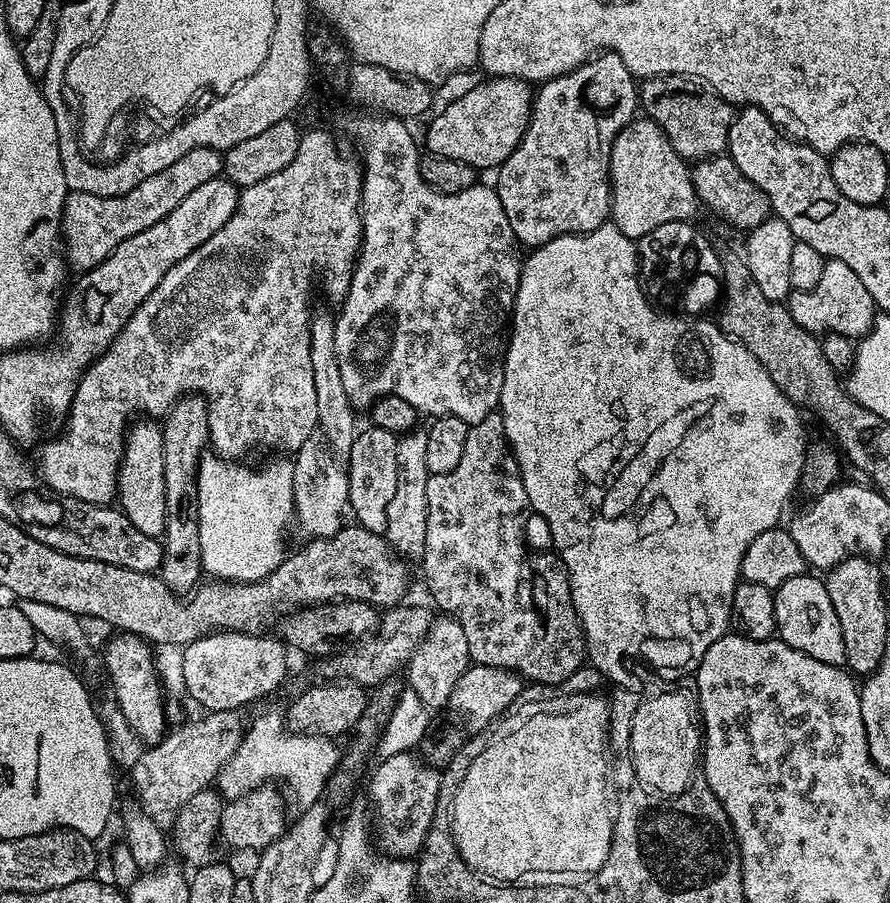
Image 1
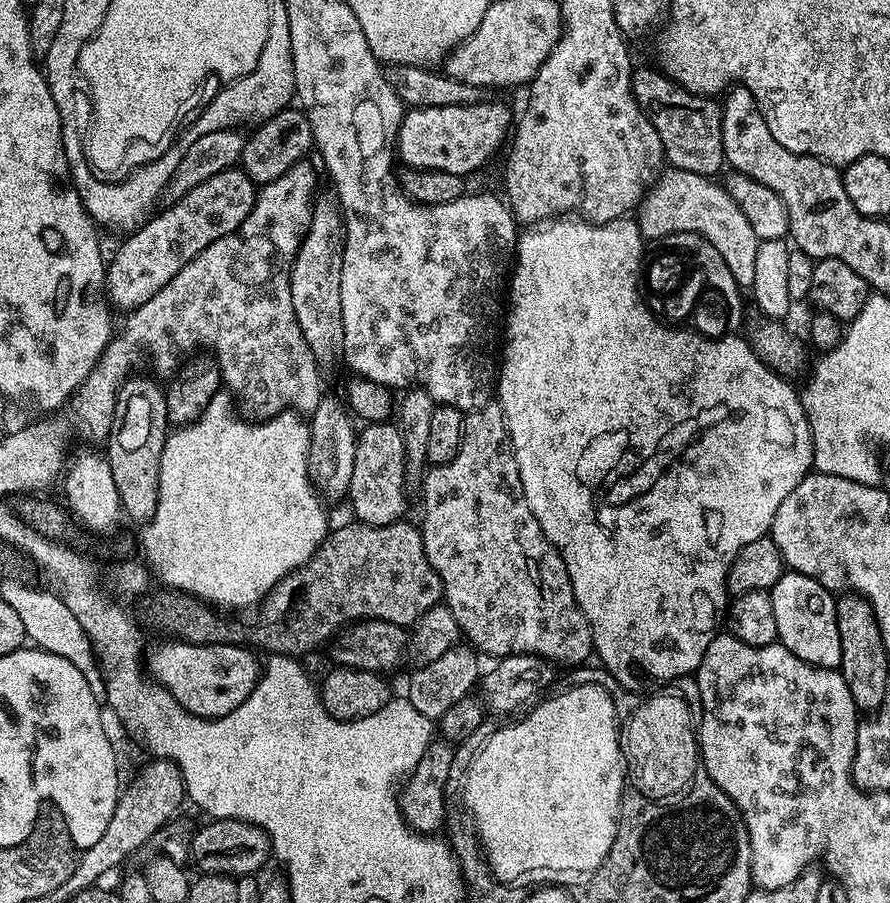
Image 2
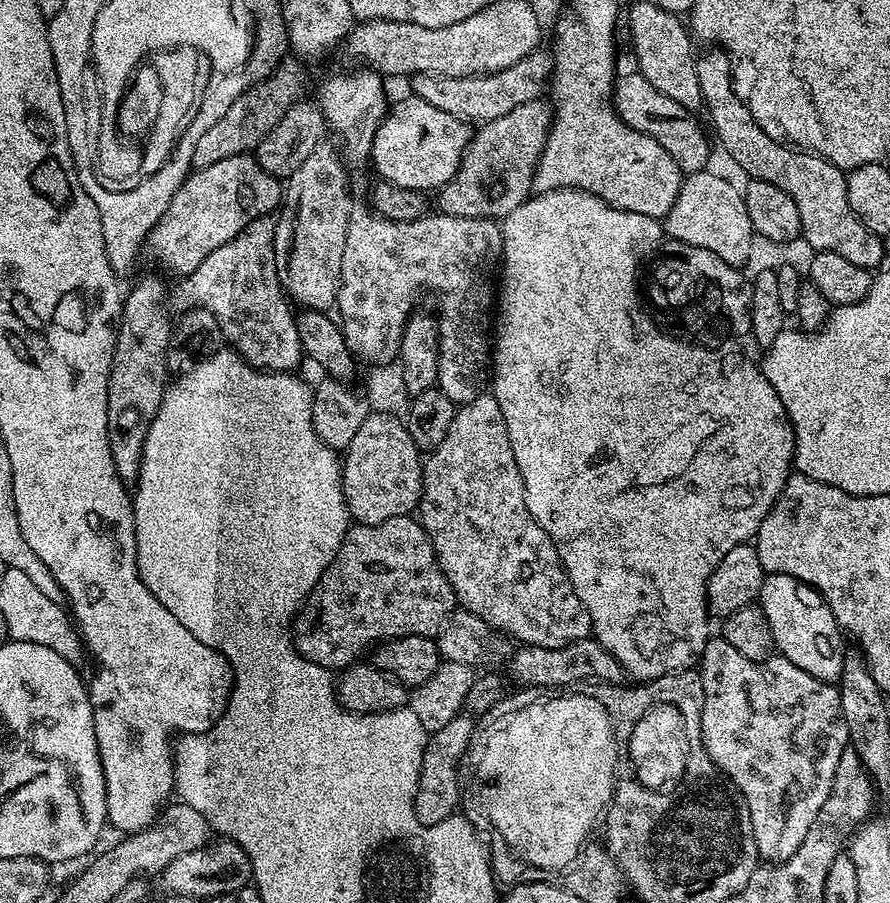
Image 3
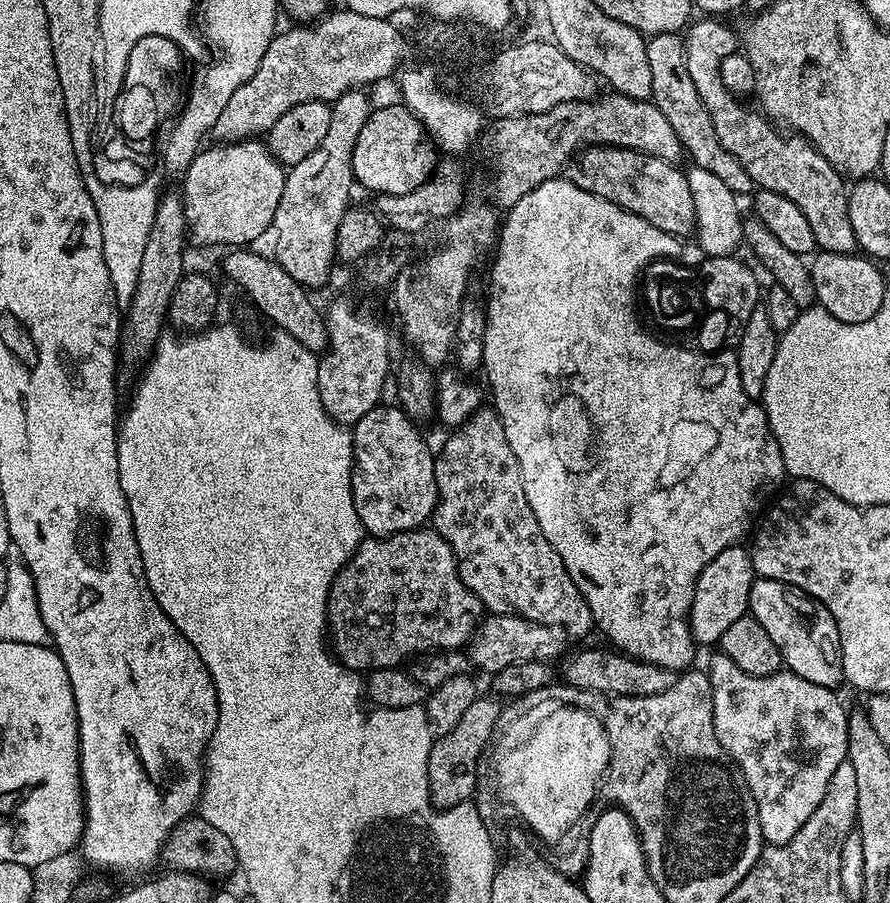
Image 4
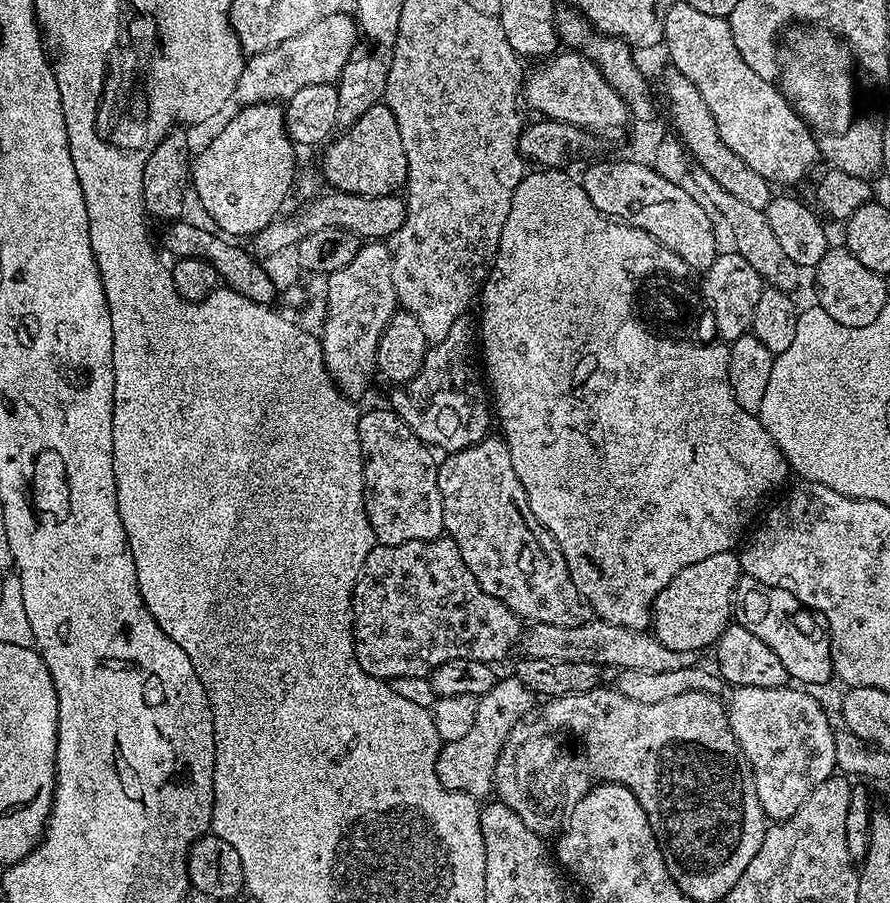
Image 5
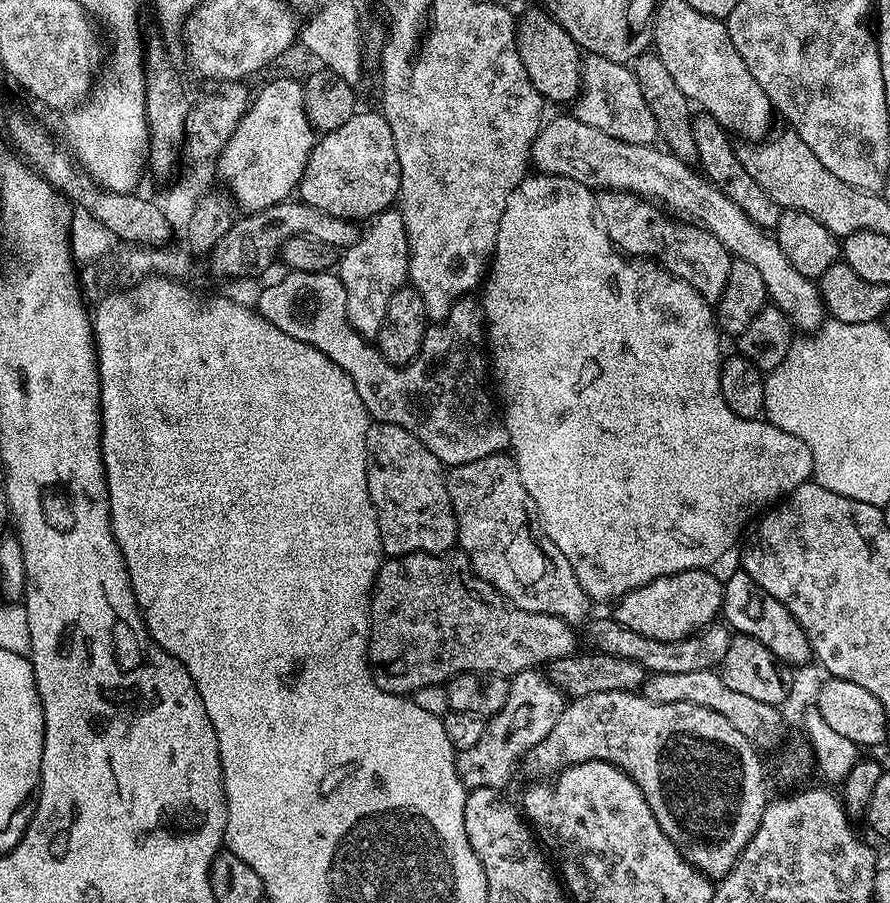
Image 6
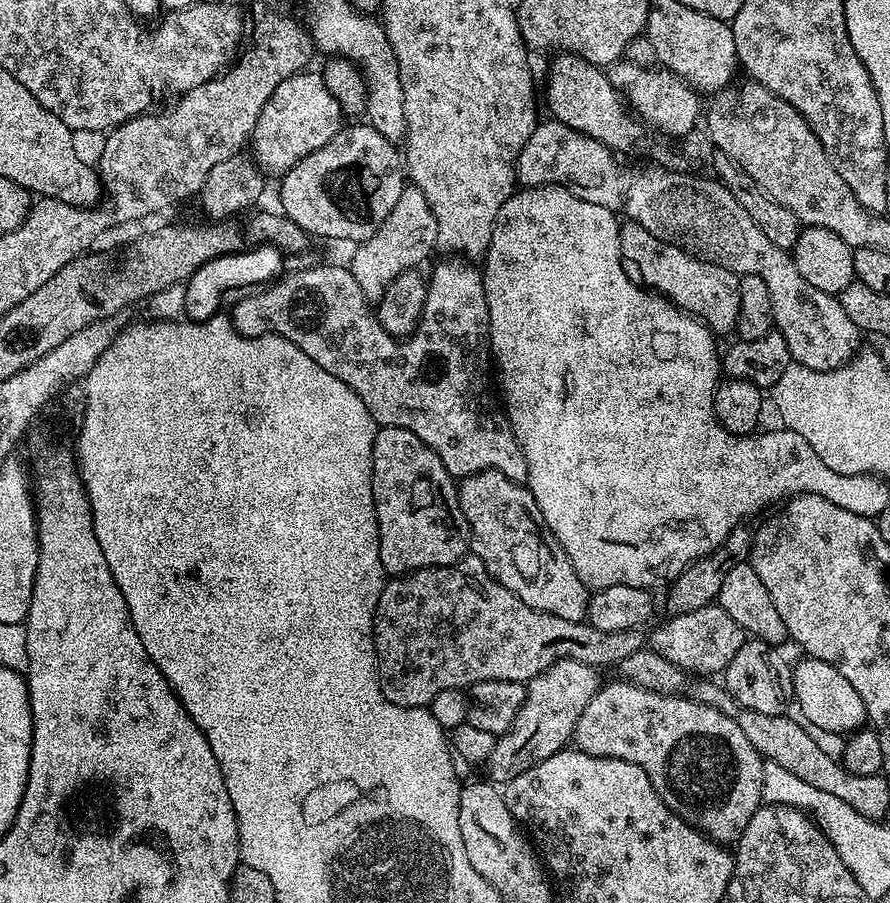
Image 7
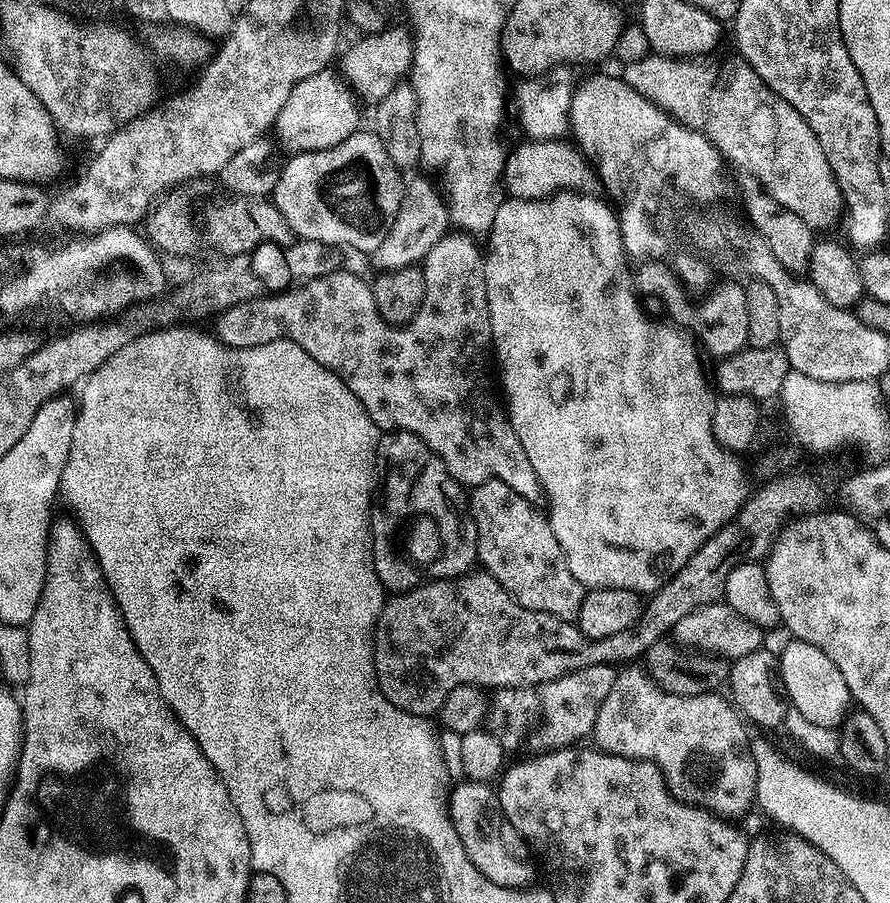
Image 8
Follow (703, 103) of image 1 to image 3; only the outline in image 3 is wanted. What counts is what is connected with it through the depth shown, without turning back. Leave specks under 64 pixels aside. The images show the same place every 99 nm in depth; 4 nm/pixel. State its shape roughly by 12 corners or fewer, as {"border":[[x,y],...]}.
{"border":[[632,70],[612,103],[654,138],[681,173],[703,172],[709,133],[697,117]]}

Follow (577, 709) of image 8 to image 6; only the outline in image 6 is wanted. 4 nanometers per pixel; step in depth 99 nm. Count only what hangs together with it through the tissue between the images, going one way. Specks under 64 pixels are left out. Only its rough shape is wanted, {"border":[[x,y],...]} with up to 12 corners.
{"border":[[543,671],[511,677],[506,706],[456,758],[464,787],[507,789],[564,713]]}

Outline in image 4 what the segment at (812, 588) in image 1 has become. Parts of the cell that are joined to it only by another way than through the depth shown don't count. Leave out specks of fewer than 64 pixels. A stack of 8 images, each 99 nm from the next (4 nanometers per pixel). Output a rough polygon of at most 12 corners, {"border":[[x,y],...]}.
{"border":[[756,578],[748,612],[787,671],[833,690],[845,683],[826,606]]}

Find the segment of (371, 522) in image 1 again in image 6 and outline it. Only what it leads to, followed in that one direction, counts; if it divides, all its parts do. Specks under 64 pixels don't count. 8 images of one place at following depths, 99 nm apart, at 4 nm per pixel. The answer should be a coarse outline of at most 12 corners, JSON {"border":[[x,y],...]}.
{"border":[[402,426],[369,427],[368,489],[385,557],[408,528],[455,545],[445,465]]}

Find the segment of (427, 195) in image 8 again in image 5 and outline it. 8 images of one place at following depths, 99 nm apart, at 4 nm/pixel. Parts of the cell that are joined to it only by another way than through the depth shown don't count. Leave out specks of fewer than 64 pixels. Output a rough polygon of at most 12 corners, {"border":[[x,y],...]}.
{"border":[[391,249],[328,277],[320,341],[342,396],[372,384],[398,310]]}

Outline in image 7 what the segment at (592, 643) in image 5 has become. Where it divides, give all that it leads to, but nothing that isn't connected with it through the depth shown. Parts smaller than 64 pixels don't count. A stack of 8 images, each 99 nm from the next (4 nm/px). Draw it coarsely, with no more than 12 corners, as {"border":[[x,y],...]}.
{"border":[[715,603],[672,614],[646,647],[685,673],[720,674],[746,633]]}

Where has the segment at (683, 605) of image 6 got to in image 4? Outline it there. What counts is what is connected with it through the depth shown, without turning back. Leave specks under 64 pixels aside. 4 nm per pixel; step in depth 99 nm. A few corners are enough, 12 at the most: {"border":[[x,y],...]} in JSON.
{"border":[[722,550],[692,587],[692,638],[719,645],[748,612],[752,553]]}

